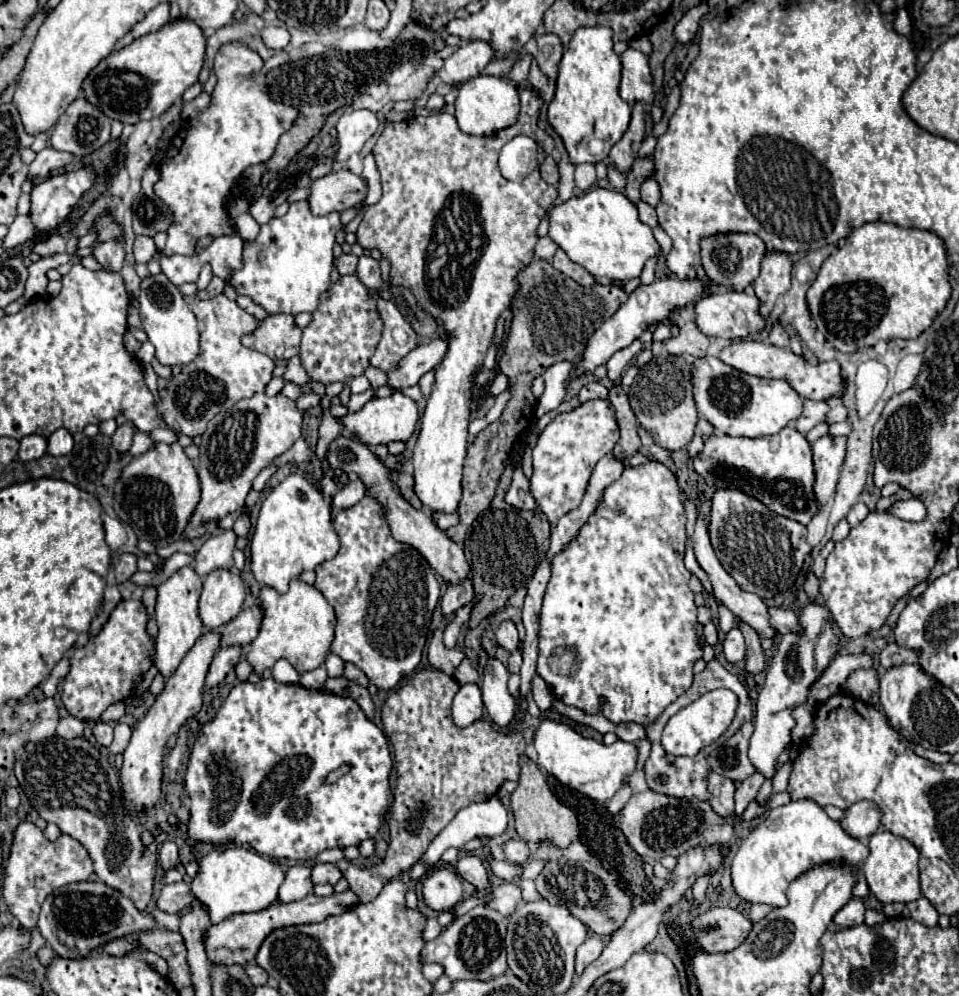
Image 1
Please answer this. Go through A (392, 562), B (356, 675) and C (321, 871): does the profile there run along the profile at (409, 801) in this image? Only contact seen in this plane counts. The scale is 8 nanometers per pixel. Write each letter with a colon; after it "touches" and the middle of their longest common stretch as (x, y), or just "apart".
A: touches (398, 685)
B: apart
C: touches (338, 869)

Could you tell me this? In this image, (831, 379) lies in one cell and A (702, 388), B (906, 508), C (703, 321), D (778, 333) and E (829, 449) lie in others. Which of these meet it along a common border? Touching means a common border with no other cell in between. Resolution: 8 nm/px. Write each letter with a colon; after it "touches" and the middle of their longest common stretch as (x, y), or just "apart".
A: touches (762, 376)
B: apart
C: touches (743, 339)
D: touches (775, 345)
E: apart

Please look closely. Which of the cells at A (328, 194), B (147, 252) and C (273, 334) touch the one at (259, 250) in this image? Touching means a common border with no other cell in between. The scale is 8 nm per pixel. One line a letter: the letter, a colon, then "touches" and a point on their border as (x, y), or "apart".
A: touches (322, 214)
B: apart
C: touches (282, 312)

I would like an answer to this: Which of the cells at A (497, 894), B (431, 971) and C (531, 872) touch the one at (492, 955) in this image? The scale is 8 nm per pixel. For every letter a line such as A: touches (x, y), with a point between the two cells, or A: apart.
A: touches (496, 911)
B: touches (437, 964)
C: apart

